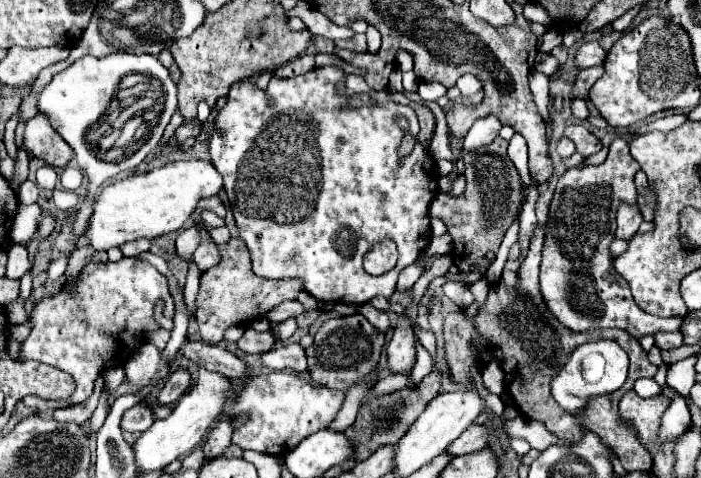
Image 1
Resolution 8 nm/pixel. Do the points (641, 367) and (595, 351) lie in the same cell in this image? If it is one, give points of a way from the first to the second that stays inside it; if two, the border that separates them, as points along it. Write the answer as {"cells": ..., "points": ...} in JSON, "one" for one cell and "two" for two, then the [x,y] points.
{"cells":"two","points":[[601,337],[618,343],[619,347],[622,347],[629,356],[628,375],[620,392]]}

